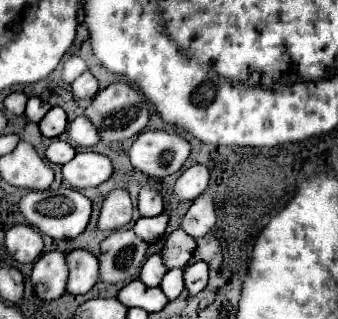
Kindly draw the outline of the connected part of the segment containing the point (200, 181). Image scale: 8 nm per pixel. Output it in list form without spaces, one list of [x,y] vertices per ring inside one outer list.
[[[194,164],[188,170],[184,170],[184,174],[176,180],[174,194],[180,200],[194,200],[198,194],[202,194],[206,190],[208,180],[210,180],[208,168],[202,164]]]

